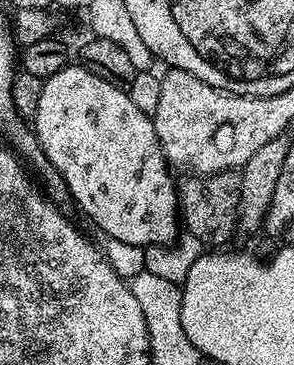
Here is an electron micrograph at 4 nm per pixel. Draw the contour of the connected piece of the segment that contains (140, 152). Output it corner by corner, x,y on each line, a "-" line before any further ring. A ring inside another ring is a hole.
68,63
66,68
57,70
57,74
53,74
50,78
44,80
41,98
37,101
37,114
33,121
33,131
35,137
39,140
39,145
45,154
45,158
49,158
49,162
57,170
57,174
61,174
61,178
67,187
68,197
70,197
72,201
75,199
76,206
79,207
105,235
112,236
113,239
120,240
123,244
136,244
139,250
146,249
148,246
174,245
171,243
174,242
175,235
181,232
181,213
179,211
177,180
171,177
173,172
159,145
159,139
155,133
154,119
146,116
141,110
137,110
130,91
113,86
113,82
105,82
105,78
97,78
97,74
93,74
89,69
84,68
82,63

